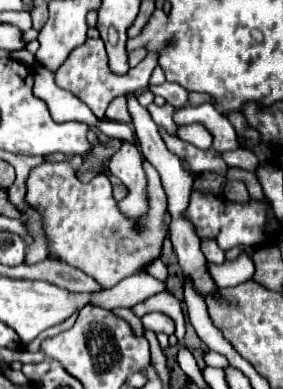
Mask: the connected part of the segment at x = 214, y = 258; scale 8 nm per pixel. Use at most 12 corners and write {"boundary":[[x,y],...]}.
{"boundary":[[201,239],[201,251],[211,263],[223,263],[225,253],[215,239]]}

